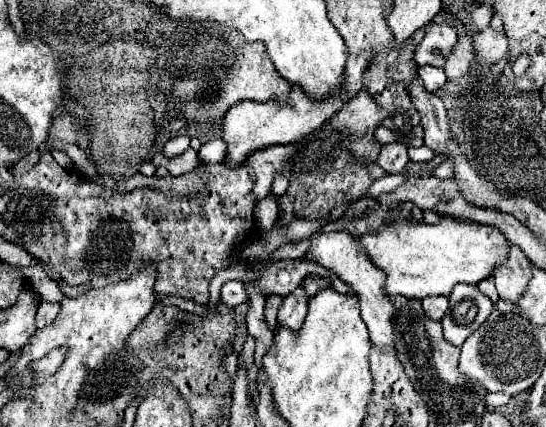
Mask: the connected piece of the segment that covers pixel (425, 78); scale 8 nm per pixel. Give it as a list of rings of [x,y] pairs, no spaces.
[[[430,65],[418,67],[418,77],[422,79],[426,91],[430,91],[430,93],[434,93],[436,89],[440,89],[446,83],[444,71],[442,69],[436,69],[436,67],[430,67]]]

